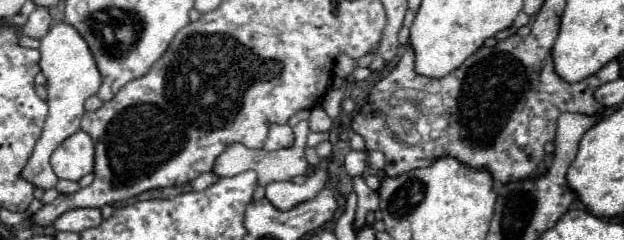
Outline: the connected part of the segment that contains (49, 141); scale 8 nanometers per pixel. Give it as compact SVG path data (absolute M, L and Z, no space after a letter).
M56 24L50 28L50 32L40 40L40 72L46 76L48 80L48 118L44 122L44 130L34 146L34 152L22 172L22 176L32 182L38 188L54 188L58 182L58 176L54 174L52 166L50 166L50 156L56 150L56 146L60 142L64 142L68 136L72 136L74 132L80 130L80 120L84 116L84 102L86 98L94 96L100 88L100 72L94 64L94 58L88 50L88 44L84 42L84 38L76 32L76 28L72 28L70 24Z

